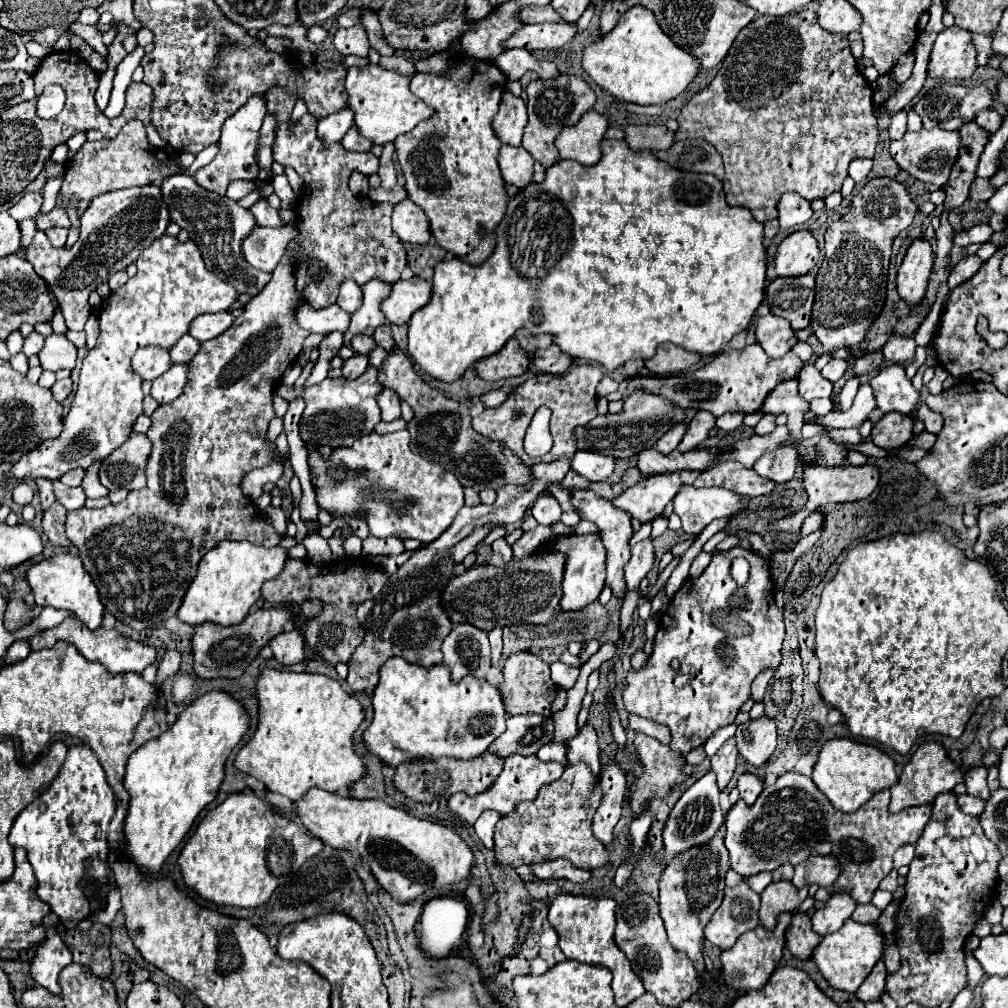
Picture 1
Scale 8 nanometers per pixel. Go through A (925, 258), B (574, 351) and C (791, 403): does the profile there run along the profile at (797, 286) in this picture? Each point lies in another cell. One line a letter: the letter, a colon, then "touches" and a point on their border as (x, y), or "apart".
A: apart
B: touches (764, 289)
C: apart

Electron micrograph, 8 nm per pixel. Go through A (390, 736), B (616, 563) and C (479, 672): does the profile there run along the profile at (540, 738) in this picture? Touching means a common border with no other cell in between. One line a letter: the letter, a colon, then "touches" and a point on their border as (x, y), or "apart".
A: touches (499, 735)
B: apart
C: apart

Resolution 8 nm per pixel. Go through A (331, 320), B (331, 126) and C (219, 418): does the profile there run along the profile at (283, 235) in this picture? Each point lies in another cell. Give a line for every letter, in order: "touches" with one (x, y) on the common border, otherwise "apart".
A: apart
B: apart
C: touches (283, 255)

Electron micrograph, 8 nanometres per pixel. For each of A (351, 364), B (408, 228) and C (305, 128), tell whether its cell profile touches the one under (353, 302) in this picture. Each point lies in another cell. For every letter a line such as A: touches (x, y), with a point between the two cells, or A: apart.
A: apart
B: apart
C: touches (342, 282)

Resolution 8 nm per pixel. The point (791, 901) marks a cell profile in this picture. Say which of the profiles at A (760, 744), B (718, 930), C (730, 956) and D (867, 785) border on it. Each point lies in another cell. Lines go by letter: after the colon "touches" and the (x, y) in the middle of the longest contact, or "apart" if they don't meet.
A: apart
B: touches (758, 908)
C: touches (776, 921)
D: apart

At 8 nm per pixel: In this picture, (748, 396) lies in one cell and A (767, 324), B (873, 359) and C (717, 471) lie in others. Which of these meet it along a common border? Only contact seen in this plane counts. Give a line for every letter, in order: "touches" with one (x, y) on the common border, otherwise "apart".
A: touches (768, 354)
B: apart
C: apart

